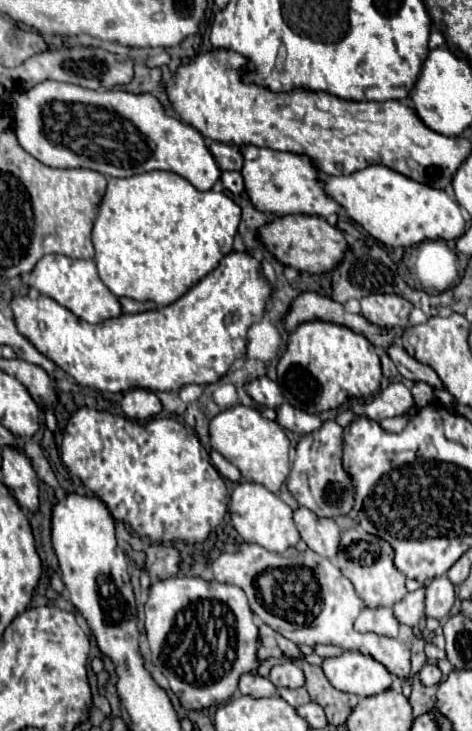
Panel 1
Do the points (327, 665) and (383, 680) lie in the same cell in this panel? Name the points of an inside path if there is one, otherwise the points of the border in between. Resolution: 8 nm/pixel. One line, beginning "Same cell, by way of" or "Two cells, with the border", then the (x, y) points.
Same cell, by way of (360, 661)

